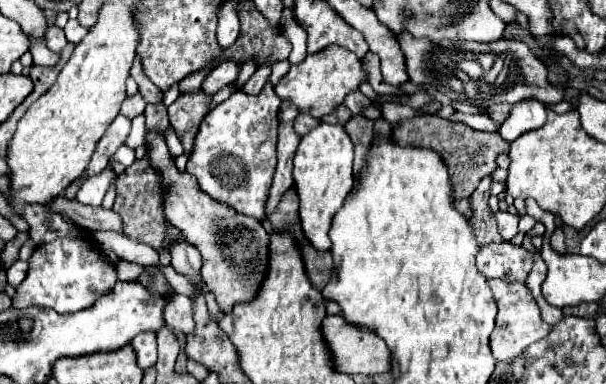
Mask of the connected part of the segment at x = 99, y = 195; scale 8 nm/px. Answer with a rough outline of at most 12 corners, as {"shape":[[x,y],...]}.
{"shape":[[110,170],[84,182],[78,200],[100,206],[112,174]]}

